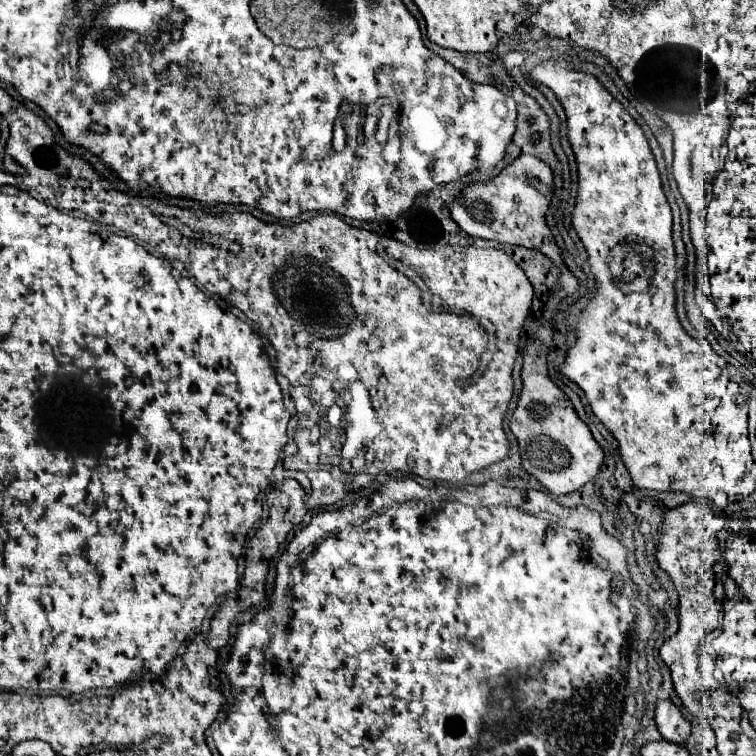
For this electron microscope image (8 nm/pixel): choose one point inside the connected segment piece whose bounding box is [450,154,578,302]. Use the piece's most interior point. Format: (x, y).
(510, 208)

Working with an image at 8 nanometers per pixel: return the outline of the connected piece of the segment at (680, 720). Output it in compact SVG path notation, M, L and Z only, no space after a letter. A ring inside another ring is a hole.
M658 700L656 726L662 738L672 744L684 746L692 734L692 724L682 716L682 712L670 700Z

